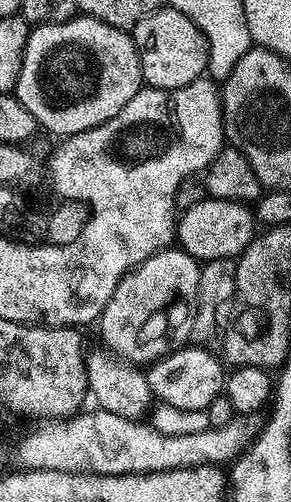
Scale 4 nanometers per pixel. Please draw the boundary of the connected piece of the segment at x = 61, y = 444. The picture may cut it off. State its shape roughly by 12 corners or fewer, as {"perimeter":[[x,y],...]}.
{"perimeter":[[100,408],[38,421],[22,470],[119,476],[229,464],[266,421],[168,434]]}

